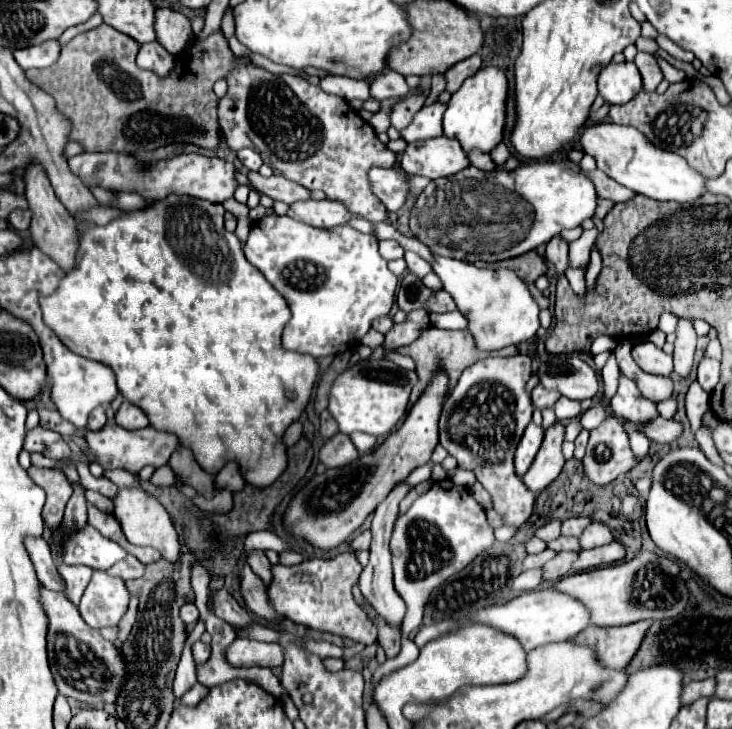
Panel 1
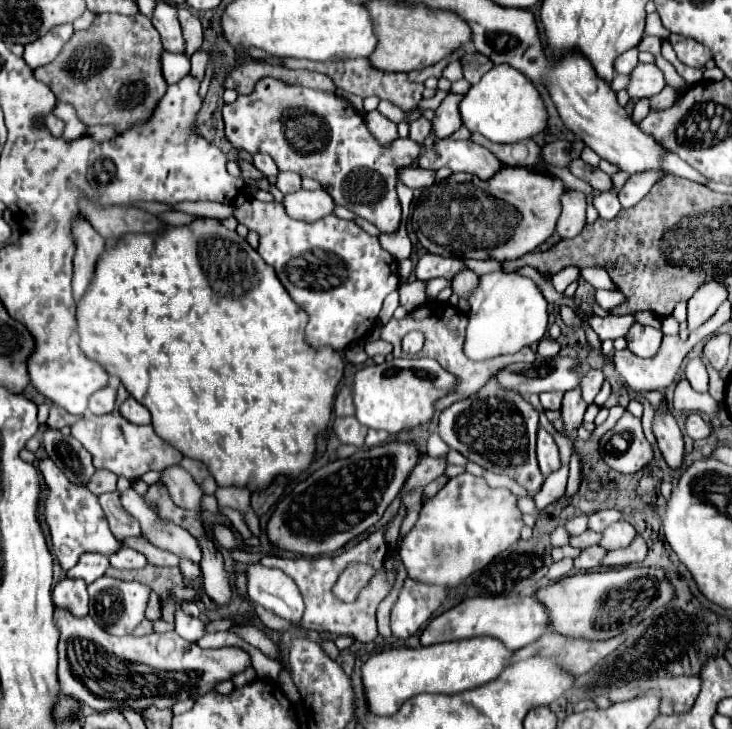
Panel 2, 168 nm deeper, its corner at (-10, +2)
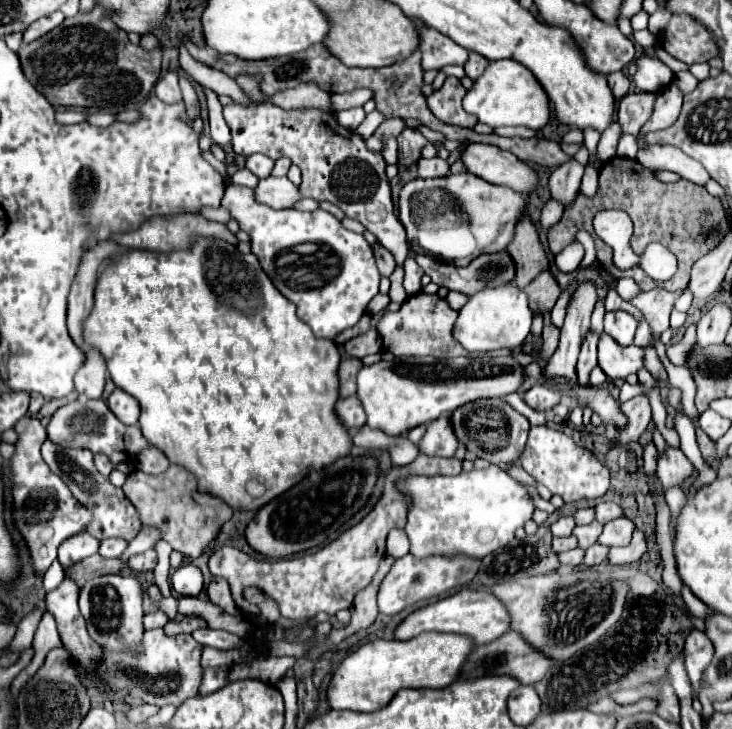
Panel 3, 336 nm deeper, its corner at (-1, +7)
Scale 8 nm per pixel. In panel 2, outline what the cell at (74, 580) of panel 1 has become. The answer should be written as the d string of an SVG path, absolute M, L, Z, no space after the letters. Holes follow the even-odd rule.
M83 555L83 559L79 559L79 563L71 571L67 571L67 577L83 579L89 585L99 579L107 567L109 559L105 555Z

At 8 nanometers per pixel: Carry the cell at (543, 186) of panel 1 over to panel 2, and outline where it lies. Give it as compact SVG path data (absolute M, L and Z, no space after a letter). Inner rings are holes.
M503 167L497 175L493 175L487 181L469 173L455 173L423 189L423 195L419 197L413 209L411 223L413 223L413 231L419 243L429 253L447 255L455 259L511 261L511 259L523 257L525 253L531 253L535 247L539 247L545 239L553 235L559 213L561 213L559 197L565 189L567 187L563 185L563 181L551 175L533 173L529 169L519 169L519 167Z

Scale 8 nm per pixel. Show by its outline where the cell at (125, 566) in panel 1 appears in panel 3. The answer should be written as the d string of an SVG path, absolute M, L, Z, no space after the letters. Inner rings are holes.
M106 538L100 542L100 556L120 558L126 548L128 548L128 542L124 538Z

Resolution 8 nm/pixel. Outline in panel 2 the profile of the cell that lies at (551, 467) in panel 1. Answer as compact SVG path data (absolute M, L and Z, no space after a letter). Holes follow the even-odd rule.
M575 387L575 391L567 391L563 397L563 421L565 421L565 435L569 435L573 429L577 429L583 421L587 405L583 403L581 391L579 387Z

